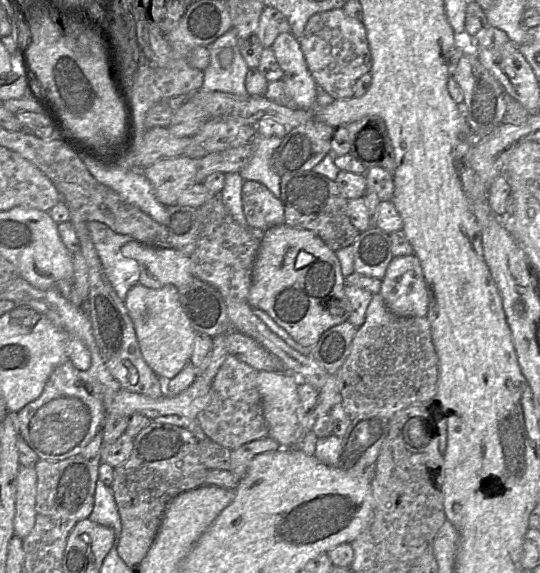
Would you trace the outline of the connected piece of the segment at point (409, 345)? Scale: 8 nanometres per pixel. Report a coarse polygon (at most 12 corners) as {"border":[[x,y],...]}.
{"border":[[373,294],[335,373],[351,417],[435,401],[429,320]]}

